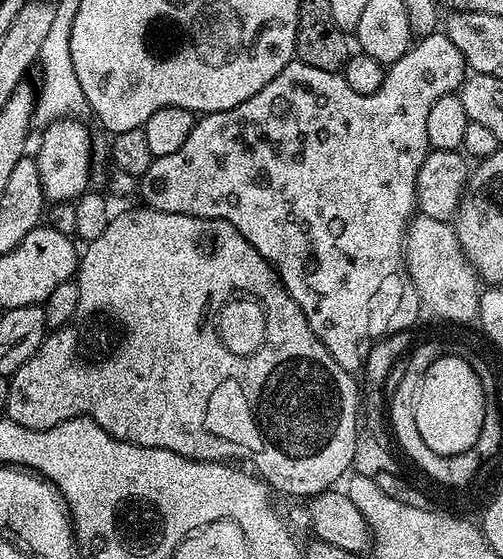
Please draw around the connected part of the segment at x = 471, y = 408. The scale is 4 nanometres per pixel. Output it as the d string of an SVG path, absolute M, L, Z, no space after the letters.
M450 352L445 353L428 368L416 386L414 396L414 421L418 426L418 436L426 440L426 445L442 456L454 456L455 453L473 449L480 442L480 433L483 428L483 416L486 409L486 397L483 384L478 374L468 363L467 357L455 358Z

